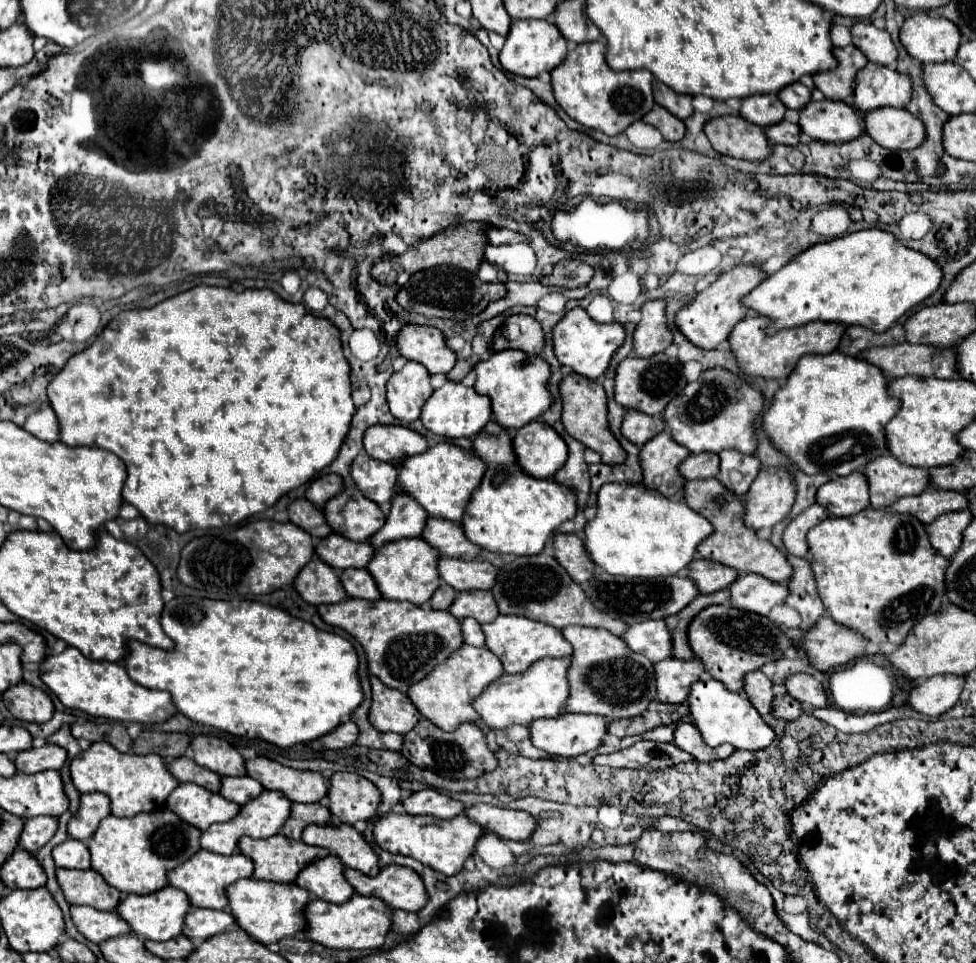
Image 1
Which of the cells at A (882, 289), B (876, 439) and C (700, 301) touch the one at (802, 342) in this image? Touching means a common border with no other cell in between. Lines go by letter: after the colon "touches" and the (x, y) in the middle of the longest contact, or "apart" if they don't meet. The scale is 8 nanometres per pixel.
A: touches (793, 327)
B: touches (803, 356)
C: touches (736, 324)

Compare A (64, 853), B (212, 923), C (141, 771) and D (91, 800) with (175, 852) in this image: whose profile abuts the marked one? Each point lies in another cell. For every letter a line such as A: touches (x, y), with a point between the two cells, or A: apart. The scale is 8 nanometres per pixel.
A: touches (90, 855)
B: apart
C: touches (137, 814)
D: touches (98, 827)

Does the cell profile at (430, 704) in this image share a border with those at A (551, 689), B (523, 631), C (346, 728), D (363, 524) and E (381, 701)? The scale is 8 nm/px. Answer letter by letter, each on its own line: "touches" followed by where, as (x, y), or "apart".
A: touches (482, 693)
B: touches (497, 656)
C: apart
D: apart
E: touches (414, 704)

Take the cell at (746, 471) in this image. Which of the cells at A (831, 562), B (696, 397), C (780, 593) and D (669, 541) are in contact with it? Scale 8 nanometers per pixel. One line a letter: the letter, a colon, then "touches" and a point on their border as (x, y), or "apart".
A: apart
B: touches (738, 450)
C: apart
D: apart

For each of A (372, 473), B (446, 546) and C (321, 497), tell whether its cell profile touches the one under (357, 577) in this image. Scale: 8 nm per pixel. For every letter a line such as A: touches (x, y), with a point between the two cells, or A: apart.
A: apart
B: apart
C: apart

